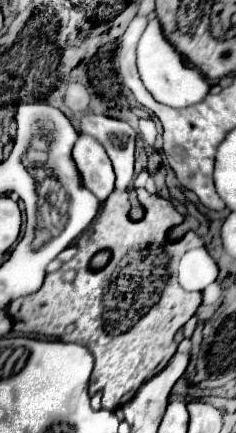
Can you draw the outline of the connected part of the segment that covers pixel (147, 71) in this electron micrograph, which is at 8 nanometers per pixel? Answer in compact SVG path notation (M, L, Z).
M151 20L147 30L143 32L141 40L139 40L139 48L137 48L137 68L141 74L143 84L147 86L147 90L155 96L157 102L163 102L167 106L173 108L185 108L191 104L201 102L207 92L209 92L209 82L205 80L205 76L191 66L185 66L181 56L175 52L175 48L165 40L161 26L157 20Z

